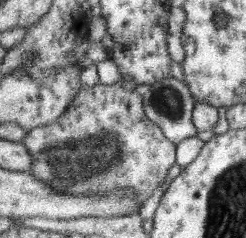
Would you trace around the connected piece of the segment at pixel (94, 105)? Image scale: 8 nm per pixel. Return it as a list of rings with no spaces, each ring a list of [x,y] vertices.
[[[121,81],[112,85],[98,82],[94,87],[83,87],[63,117],[30,131],[23,143],[36,157],[30,172],[44,179],[58,192],[76,196],[132,188],[138,200],[145,202],[153,196],[177,162],[178,145],[165,136],[158,124],[150,120],[145,112],[144,96],[133,89],[127,90]]]

